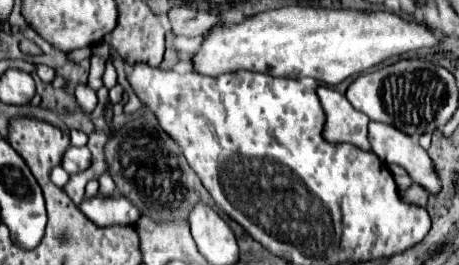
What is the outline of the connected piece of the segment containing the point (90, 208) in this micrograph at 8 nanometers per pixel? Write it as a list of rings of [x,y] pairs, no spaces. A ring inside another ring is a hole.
[[[123,196],[117,198],[89,198],[83,200],[83,204],[79,206],[81,212],[95,224],[99,226],[127,226],[127,224],[135,224],[139,220],[139,210]]]

